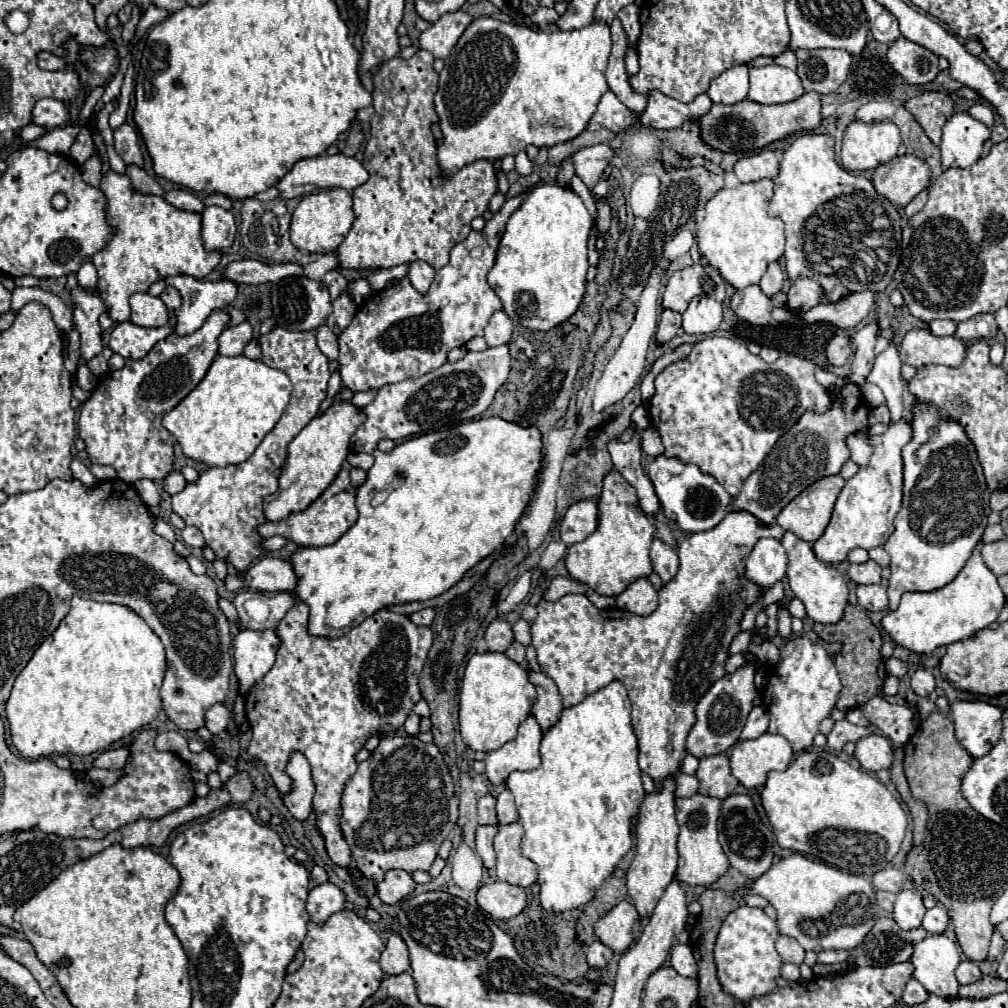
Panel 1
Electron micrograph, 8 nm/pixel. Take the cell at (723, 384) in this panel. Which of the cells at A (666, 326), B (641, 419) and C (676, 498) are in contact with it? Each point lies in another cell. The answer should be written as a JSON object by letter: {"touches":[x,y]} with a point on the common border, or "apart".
{"A":"apart","B":{"touches":[649,414]},"C":{"touches":[701,471]}}

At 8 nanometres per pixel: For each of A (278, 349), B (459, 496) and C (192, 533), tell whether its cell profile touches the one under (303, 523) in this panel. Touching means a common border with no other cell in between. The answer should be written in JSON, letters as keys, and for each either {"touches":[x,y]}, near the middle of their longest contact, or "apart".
{"A":{"touches":[259,532]},"B":{"touches":[346,531]},"C":"apart"}

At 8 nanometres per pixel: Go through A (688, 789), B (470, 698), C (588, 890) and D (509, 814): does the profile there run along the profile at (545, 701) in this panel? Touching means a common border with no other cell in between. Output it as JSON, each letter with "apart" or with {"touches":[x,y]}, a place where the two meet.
{"A":"apart","B":{"touches":[535,691]},"C":{"touches":[556,721]},"D":"apart"}

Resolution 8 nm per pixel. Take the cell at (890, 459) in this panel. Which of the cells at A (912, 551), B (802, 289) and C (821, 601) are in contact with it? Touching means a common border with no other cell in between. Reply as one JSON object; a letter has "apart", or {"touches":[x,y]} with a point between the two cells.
{"A":{"touches":[902,484]},"B":"apart","C":{"touches":[820,559]}}

